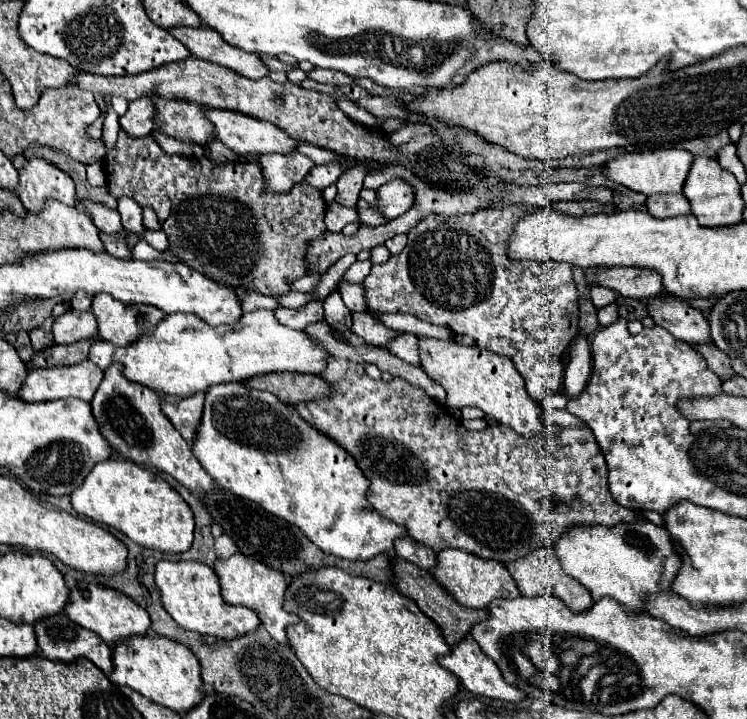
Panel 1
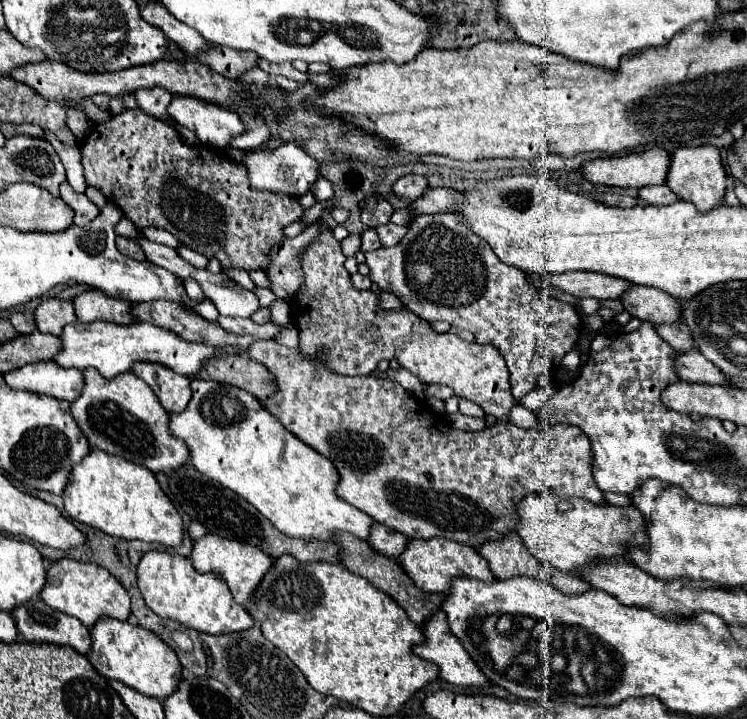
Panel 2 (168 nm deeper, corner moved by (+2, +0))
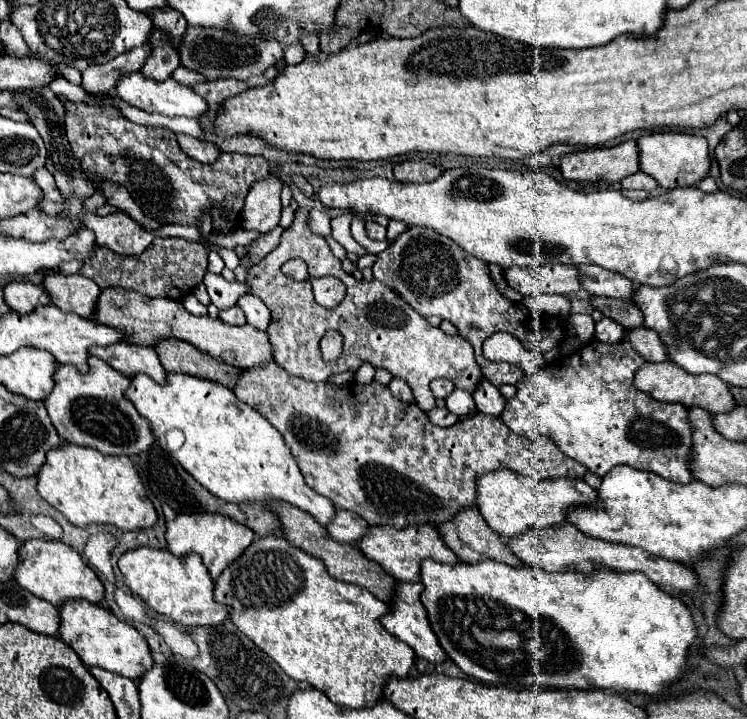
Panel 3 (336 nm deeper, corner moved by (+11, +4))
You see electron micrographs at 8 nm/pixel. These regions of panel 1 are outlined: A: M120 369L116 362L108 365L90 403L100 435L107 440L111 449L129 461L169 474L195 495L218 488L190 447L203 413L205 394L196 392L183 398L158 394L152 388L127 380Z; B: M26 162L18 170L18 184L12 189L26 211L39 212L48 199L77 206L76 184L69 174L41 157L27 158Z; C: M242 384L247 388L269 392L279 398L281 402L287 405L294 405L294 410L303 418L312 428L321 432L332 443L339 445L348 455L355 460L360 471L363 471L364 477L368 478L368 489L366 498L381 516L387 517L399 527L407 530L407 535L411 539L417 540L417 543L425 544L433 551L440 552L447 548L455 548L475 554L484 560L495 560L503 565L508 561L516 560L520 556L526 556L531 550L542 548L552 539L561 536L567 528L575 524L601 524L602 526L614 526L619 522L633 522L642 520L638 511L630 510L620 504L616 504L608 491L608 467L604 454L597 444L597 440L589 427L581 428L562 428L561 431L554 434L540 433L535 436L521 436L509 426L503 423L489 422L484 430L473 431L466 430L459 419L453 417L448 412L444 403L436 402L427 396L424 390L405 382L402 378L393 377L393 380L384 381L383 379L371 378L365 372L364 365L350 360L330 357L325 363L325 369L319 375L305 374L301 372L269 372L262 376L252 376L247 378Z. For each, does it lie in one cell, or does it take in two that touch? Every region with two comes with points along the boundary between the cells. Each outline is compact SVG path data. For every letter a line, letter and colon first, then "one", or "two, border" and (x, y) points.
A: two, border (159, 394), (162, 413), (178, 433), (190, 444)
B: one
C: two, border (317, 376), (327, 386), (329, 391), (327, 394), (321, 398), (299, 401), (293, 404)

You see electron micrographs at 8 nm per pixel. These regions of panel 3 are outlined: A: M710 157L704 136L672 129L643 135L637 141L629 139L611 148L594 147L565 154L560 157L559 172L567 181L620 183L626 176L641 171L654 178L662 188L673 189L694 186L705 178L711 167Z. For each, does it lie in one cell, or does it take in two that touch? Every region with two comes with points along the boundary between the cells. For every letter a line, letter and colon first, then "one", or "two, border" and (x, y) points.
A: two, border (637, 141), (638, 166), (640, 170)

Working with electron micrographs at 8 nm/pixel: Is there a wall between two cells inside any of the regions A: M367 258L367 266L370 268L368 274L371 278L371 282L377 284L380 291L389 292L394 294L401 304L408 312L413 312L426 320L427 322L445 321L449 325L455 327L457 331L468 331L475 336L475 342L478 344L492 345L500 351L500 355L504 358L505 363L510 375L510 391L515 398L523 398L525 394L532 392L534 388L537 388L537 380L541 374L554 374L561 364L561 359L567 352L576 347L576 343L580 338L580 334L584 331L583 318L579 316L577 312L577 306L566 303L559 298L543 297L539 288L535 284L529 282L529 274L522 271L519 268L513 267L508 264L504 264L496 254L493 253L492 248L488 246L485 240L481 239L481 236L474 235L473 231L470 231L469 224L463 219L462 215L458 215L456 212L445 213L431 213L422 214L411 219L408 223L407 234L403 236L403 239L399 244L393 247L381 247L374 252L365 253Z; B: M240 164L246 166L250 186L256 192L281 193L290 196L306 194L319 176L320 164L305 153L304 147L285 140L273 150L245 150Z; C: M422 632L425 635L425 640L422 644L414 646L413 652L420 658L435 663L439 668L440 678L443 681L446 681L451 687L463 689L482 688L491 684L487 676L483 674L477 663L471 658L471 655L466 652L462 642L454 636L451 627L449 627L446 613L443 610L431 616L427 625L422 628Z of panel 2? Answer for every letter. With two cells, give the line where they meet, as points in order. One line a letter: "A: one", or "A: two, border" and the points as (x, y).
A: one
B: one
C: one

